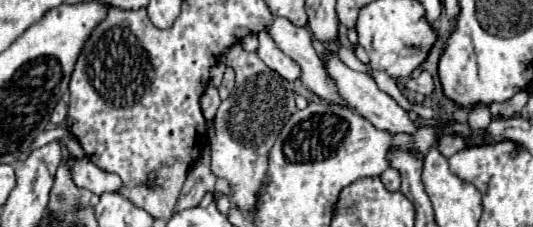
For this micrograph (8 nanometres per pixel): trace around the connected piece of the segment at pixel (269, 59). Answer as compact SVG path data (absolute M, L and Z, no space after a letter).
M262 30L258 34L260 38L260 46L258 46L258 56L260 60L274 72L278 72L284 80L288 82L296 82L300 78L300 66L296 66L296 62L292 58L288 58L286 54L282 54L276 44L272 42L272 38L268 36L266 30Z

